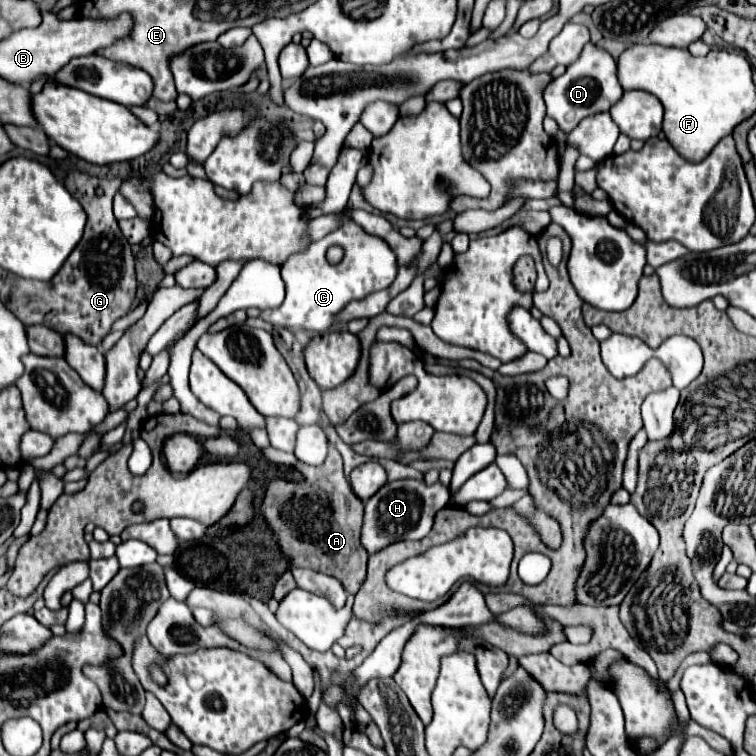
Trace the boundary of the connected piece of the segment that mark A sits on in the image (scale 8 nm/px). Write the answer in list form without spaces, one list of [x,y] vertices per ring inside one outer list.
[[[330,445],[330,455],[324,465],[312,467],[306,463],[298,463],[296,469],[300,469],[300,473],[304,475],[304,483],[278,485],[282,481],[272,481],[268,485],[268,491],[266,491],[266,497],[262,503],[262,513],[268,521],[268,525],[272,527],[272,531],[278,535],[280,549],[284,553],[288,553],[292,567],[312,567],[314,571],[332,575],[344,585],[346,593],[356,595],[366,579],[366,561],[368,561],[368,553],[366,553],[366,549],[362,549],[362,543],[360,543],[364,503],[352,491],[352,487],[348,485],[348,481],[342,473],[342,455],[336,451],[334,445]]]

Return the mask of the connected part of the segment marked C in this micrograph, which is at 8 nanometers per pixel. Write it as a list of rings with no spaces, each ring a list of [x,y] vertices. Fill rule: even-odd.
[[[344,221],[344,225],[320,241],[314,241],[306,253],[290,257],[282,265],[282,279],[286,283],[286,299],[276,309],[264,309],[260,317],[272,325],[280,327],[302,327],[312,333],[328,333],[336,323],[336,315],[350,303],[368,297],[380,289],[392,285],[398,275],[398,261],[394,251],[382,241],[366,233],[354,221]],[[338,245],[344,249],[344,257],[340,263],[332,265],[326,259],[326,251]]]

